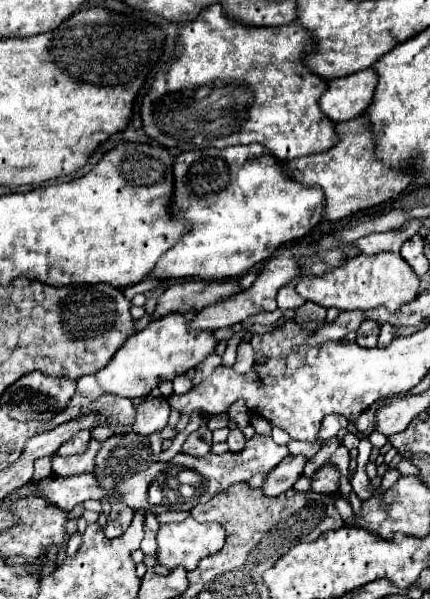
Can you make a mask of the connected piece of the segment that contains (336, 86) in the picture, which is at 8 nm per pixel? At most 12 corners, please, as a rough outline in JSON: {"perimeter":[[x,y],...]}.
{"perimeter":[[374,69],[328,81],[320,107],[350,121],[370,107]]}

